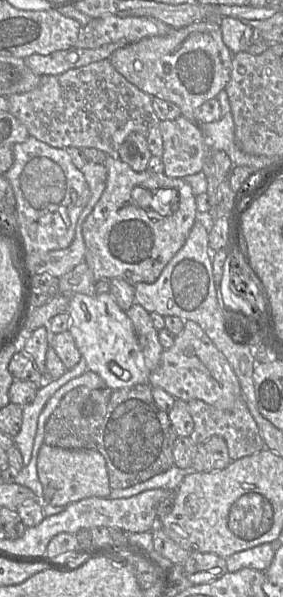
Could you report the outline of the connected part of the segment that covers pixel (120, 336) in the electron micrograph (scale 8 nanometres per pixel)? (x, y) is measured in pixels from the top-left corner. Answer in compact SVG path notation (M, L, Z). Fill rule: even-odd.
M110 292L75 293L70 297L67 312L70 316L68 331L72 334L88 371L98 374L107 388L120 389L148 383L150 371L144 364L133 324Z

